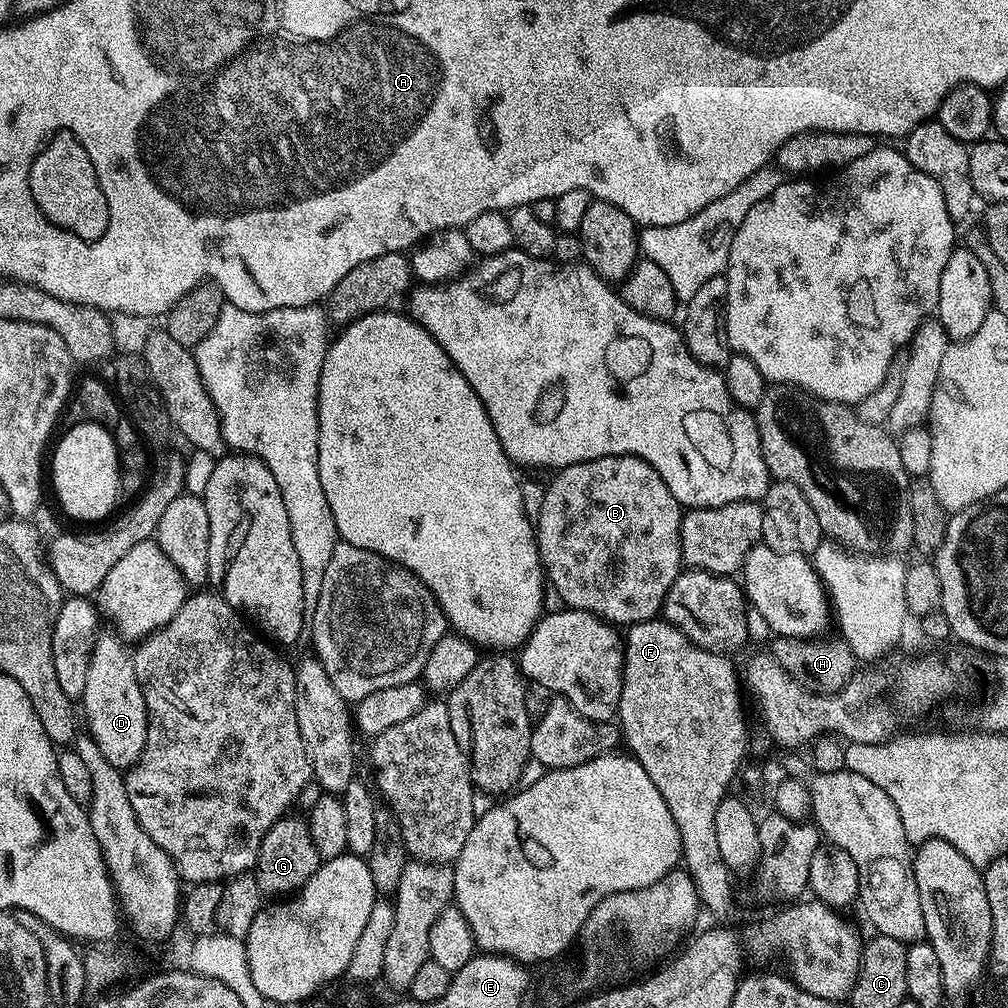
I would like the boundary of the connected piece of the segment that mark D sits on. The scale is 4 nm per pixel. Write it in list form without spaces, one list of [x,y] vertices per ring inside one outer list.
[[[101,631],[92,647],[90,666],[86,670],[86,690],[82,697],[82,716],[88,719],[87,735],[98,742],[98,750],[102,750],[110,766],[127,770],[138,762],[146,746],[148,711],[134,674],[132,652],[115,631]]]

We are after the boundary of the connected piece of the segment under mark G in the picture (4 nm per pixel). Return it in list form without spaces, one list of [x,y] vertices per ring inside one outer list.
[[[285,814],[281,816],[278,822],[274,822],[274,826],[270,826],[270,830],[266,830],[266,838],[262,838],[262,846],[258,849],[258,858],[254,865],[254,877],[258,884],[258,890],[261,891],[264,898],[291,897],[299,892],[302,885],[320,869],[322,861],[314,846],[314,838],[310,838],[307,819],[300,817],[299,820],[298,817],[292,815]]]

